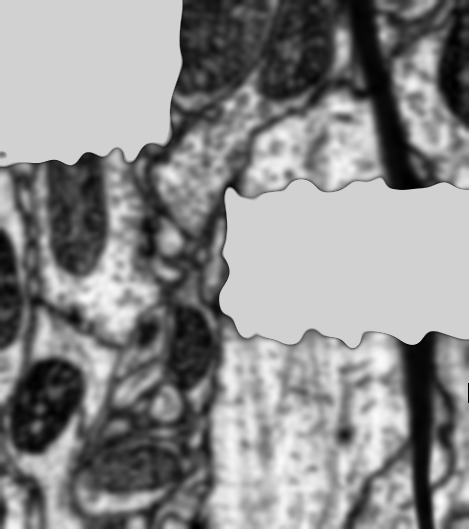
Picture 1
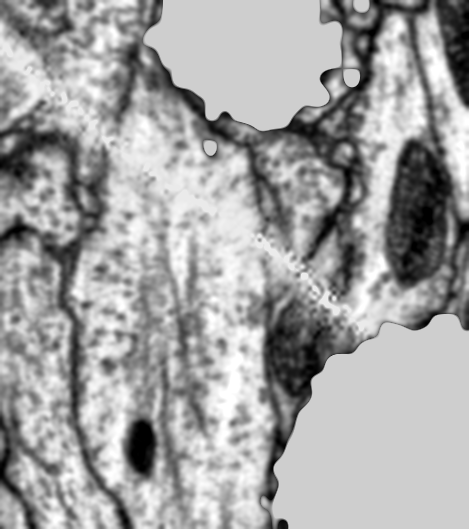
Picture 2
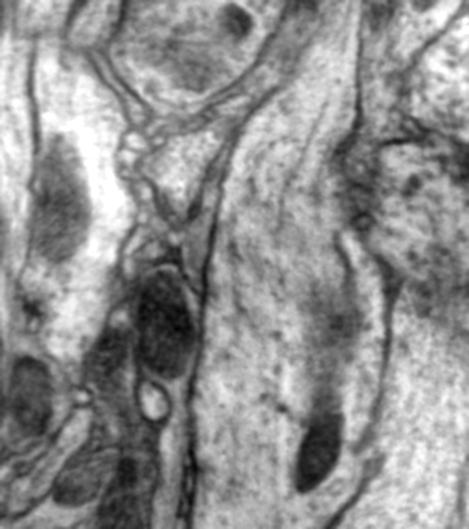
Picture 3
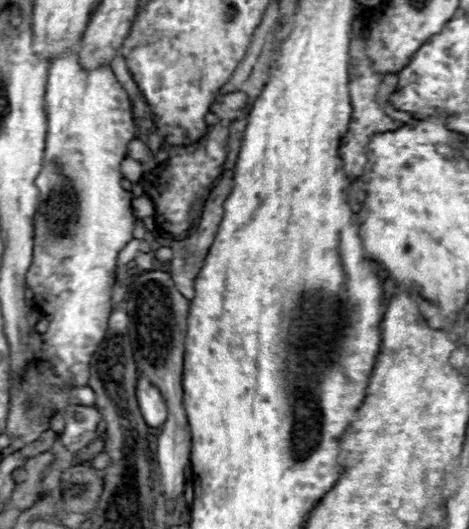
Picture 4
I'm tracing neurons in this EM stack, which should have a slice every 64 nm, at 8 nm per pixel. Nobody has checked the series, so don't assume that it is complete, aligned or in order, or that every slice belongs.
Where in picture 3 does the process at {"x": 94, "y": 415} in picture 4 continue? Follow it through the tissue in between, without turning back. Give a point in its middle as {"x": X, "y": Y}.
{"x": 75, "y": 435}

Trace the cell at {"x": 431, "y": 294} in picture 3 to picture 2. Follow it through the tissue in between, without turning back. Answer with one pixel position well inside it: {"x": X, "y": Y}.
{"x": 31, "y": 192}

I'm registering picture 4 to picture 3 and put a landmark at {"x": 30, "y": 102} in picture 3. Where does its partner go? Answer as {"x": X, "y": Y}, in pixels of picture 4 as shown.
{"x": 44, "y": 104}

